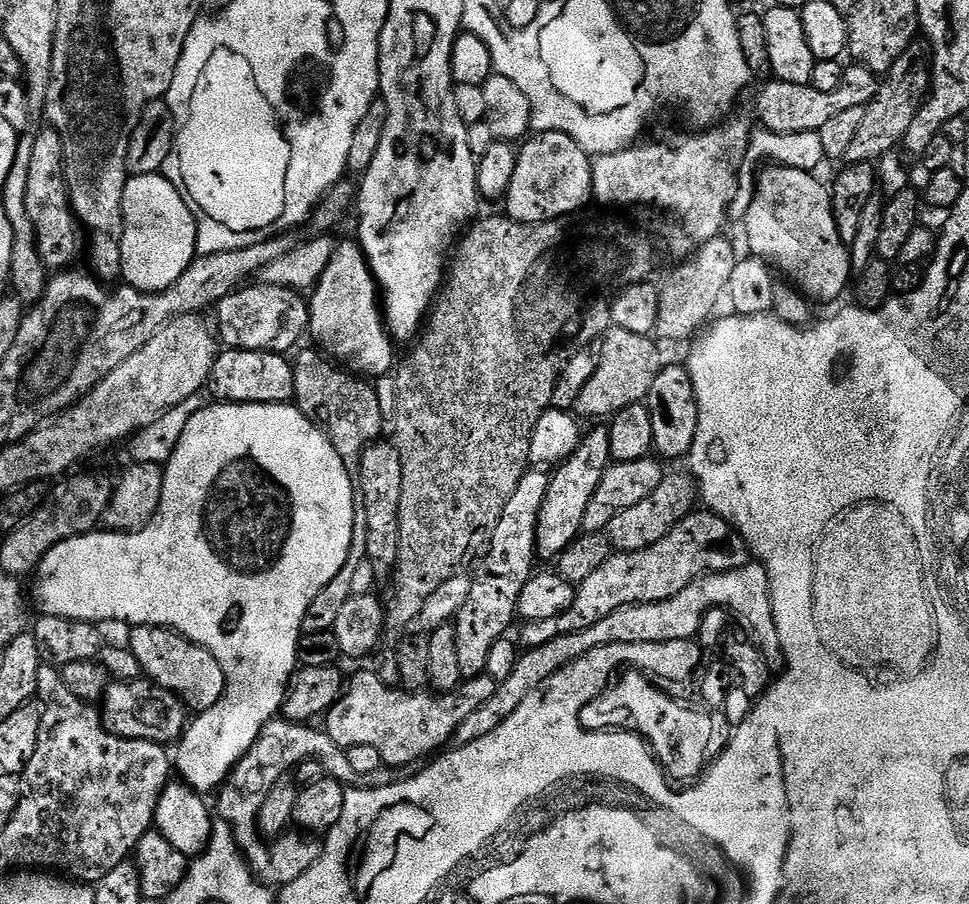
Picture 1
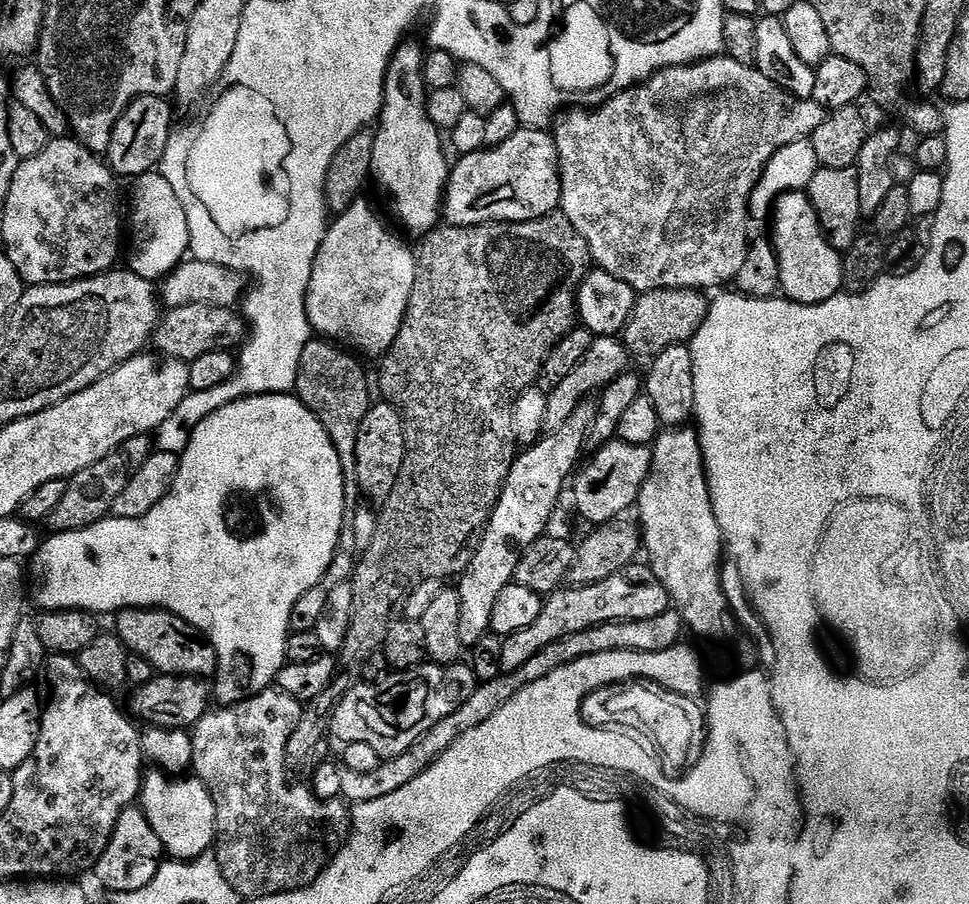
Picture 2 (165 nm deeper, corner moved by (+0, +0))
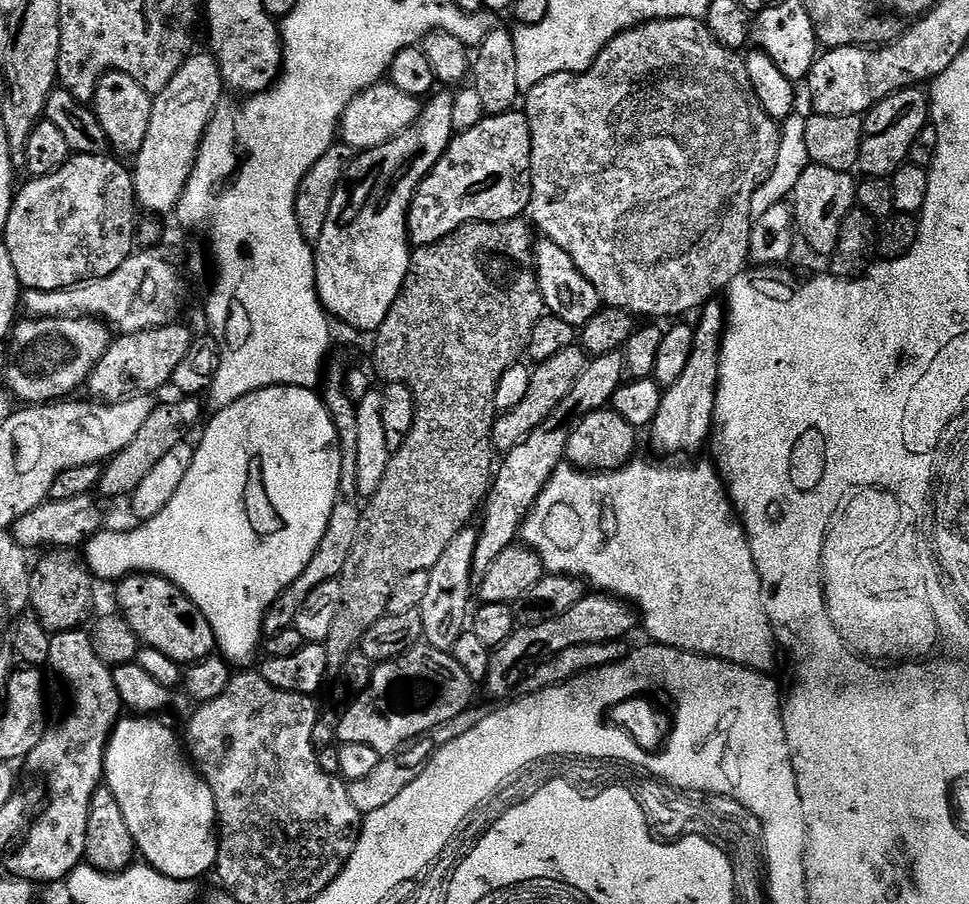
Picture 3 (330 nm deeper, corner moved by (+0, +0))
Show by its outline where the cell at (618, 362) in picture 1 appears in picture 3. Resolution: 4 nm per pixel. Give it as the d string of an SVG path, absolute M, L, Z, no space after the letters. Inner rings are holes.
M573 346L560 351L559 354L554 354L554 358L535 365L532 368L530 388L526 390L526 398L522 398L522 402L518 402L514 410L501 412L495 417L490 439L491 447L497 453L506 454L515 444L522 443L538 426L542 426L542 422L546 422L546 418L552 416L553 410L562 402L562 398L570 394L574 382L578 382L578 378L584 372L585 363L584 349Z

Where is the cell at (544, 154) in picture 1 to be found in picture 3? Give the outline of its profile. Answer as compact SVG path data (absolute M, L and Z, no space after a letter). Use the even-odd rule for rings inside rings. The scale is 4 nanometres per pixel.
M520 110L503 112L497 116L485 115L478 126L453 135L442 158L416 188L412 205L408 208L409 241L416 246L427 246L436 244L469 222L497 224L523 217L532 203L531 145L530 122Z

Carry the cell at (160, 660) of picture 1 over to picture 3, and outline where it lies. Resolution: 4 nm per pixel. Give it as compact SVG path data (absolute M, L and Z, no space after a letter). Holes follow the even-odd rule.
M133 574L115 585L119 615L145 648L160 651L178 665L191 666L213 655L216 640L200 611L164 576Z

